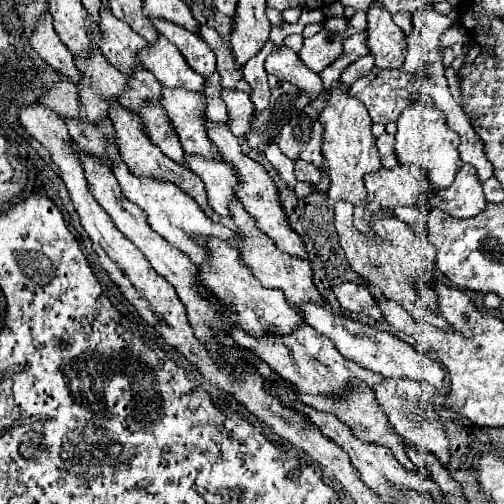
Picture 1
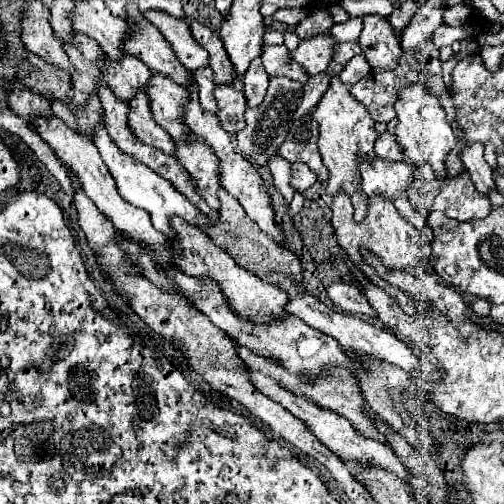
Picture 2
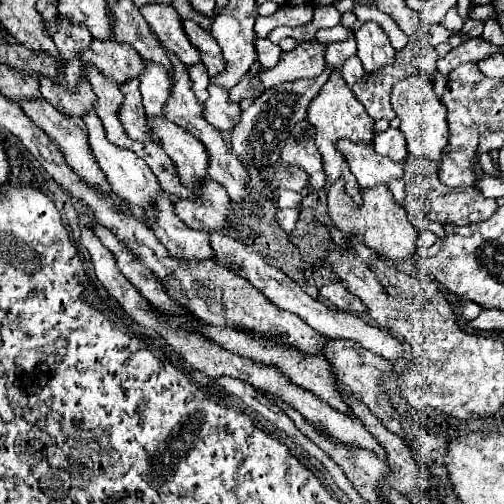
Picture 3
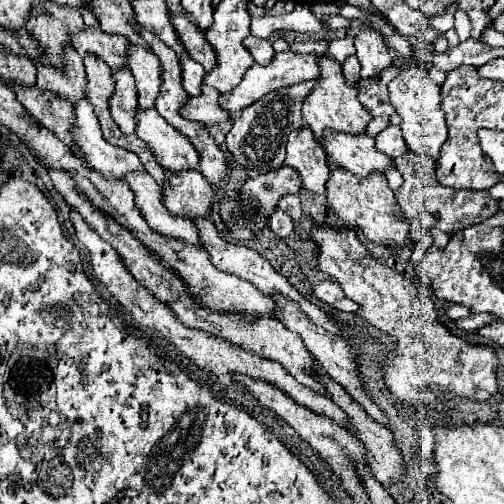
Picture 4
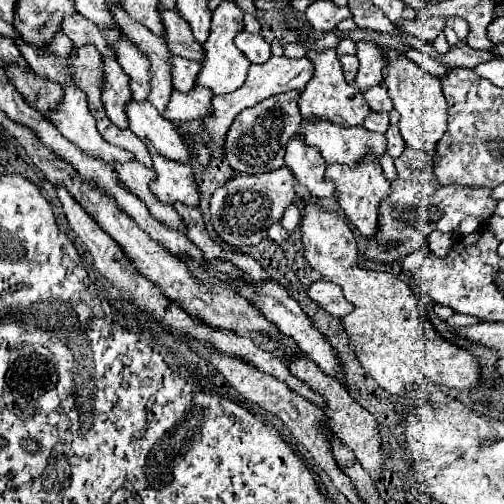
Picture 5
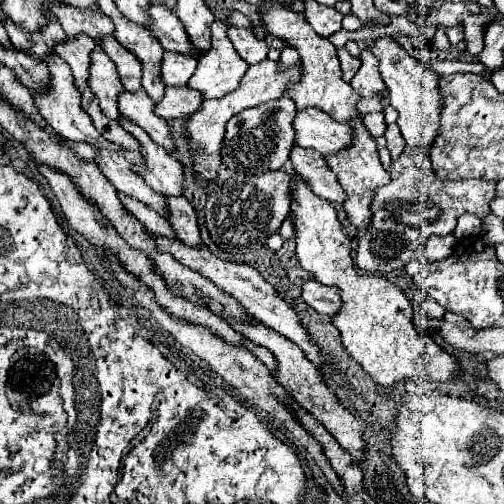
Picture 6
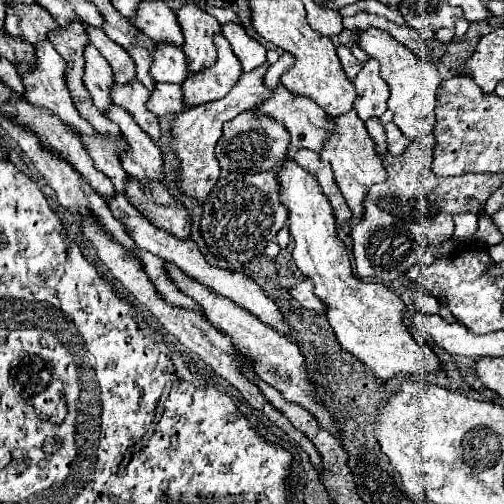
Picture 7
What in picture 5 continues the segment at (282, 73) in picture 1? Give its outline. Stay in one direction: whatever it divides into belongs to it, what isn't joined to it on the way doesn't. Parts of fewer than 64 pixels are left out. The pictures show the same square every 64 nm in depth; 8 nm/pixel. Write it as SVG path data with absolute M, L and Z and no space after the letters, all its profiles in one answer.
M238 32L234 42L240 52L246 52L246 58L252 64L264 64L270 58L270 44L264 42L264 38L260 38L258 34L250 34L250 32Z

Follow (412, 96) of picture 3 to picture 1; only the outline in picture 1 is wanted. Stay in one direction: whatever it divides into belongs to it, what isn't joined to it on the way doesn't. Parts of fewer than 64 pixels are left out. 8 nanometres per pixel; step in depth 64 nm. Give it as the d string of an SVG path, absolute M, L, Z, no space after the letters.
M420 96L412 100L396 120L398 130L396 130L396 156L400 164L416 164L420 168L426 168L430 172L432 182L438 188L446 188L454 182L456 172L460 170L462 162L458 156L458 144L460 138L454 130L446 126L446 116L436 110L434 100L430 96Z

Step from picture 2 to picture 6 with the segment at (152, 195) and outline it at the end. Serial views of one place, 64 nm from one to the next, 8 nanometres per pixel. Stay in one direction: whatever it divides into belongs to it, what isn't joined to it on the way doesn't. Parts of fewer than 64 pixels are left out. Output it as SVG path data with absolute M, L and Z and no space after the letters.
M50 54L46 62L48 62L48 72L50 72L50 82L48 82L50 88L48 88L46 92L42 92L42 94L38 94L38 92L34 90L34 104L36 104L38 112L44 116L44 120L46 120L56 132L60 132L60 136L70 138L72 142L86 142L86 144L96 146L96 148L120 150L120 146L110 144L108 140L104 140L104 138L96 132L96 128L94 128L94 124L92 124L90 116L86 116L84 110L80 108L80 92L76 90L76 86L74 86L74 82L72 82L72 72L70 72L68 64L66 64L60 56L56 56L56 54Z

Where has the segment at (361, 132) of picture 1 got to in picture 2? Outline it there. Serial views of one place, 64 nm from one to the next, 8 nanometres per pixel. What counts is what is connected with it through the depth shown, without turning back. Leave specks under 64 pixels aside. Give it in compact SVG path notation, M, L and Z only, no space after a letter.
M338 76L330 80L328 90L312 110L312 118L318 122L320 136L318 136L318 150L322 154L322 162L328 170L328 186L326 192L334 196L338 190L344 190L354 204L354 220L362 220L366 216L368 208L368 196L364 196L360 174L358 174L358 156L366 156L368 160L374 158L374 142L378 138L378 132L374 130L374 120L368 114L368 108L360 104L352 94L350 88L340 82Z

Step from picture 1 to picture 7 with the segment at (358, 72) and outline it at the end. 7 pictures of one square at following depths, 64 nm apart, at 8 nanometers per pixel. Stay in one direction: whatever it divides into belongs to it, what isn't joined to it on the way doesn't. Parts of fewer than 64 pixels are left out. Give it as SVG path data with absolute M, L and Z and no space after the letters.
M338 46L338 56L340 56L342 68L344 68L348 80L354 80L356 74L362 70L362 62L358 62L358 60L352 56L352 52L350 52L348 46Z

